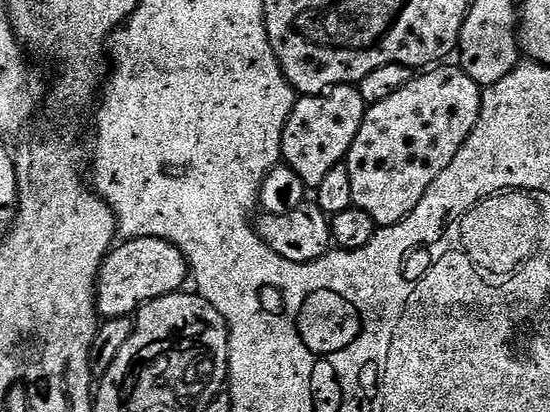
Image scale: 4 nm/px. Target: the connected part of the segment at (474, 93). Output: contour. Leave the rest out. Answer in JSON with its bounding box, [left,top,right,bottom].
[347,63,482,227]

